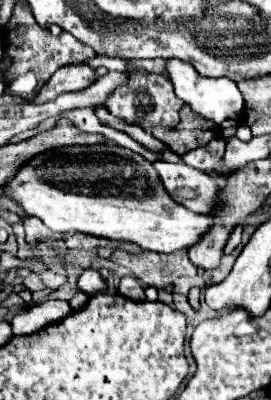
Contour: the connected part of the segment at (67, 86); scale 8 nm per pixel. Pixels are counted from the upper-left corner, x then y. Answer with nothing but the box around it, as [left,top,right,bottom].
[34,63,98,103]

